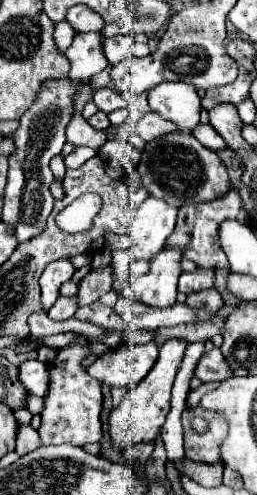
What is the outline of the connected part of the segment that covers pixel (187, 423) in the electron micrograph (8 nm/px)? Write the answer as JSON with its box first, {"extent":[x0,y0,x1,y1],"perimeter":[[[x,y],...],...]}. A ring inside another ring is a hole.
{"extent":[183,405,229,463],"perimeter":[[[187,405],[183,411],[183,429],[185,429],[185,457],[195,463],[219,463],[221,461],[221,445],[227,437],[229,423],[223,415],[213,413],[211,409],[203,409],[201,405]],[[203,417],[209,423],[209,431],[203,437],[197,437],[191,429],[191,419]]]}

